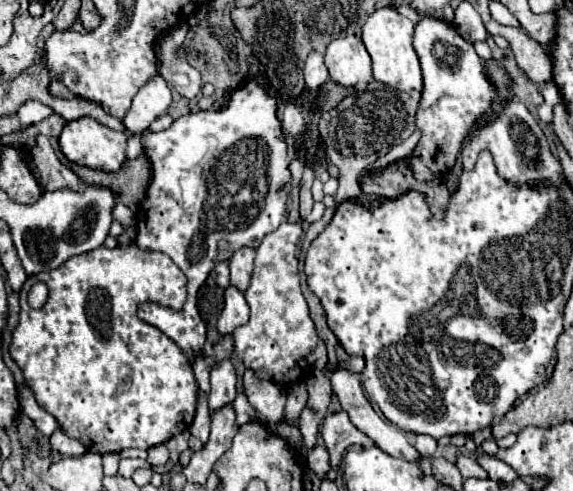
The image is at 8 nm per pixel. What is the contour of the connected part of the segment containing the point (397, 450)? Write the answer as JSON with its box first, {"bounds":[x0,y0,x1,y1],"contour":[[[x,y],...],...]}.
{"bounds":[330,369,420,461],"contour":[[[336,369],[336,371],[330,373],[330,381],[332,381],[332,389],[334,389],[334,393],[336,393],[336,397],[338,397],[340,405],[342,405],[342,409],[348,413],[350,421],[352,421],[366,437],[370,437],[376,447],[380,447],[382,451],[386,451],[386,453],[392,455],[392,457],[400,457],[400,459],[408,459],[408,461],[418,461],[420,453],[406,441],[404,431],[398,429],[396,425],[392,425],[390,421],[382,419],[382,417],[372,409],[370,401],[364,397],[364,391],[362,391],[362,385],[360,385],[358,375],[354,375],[354,373],[346,371],[346,369]]]}

